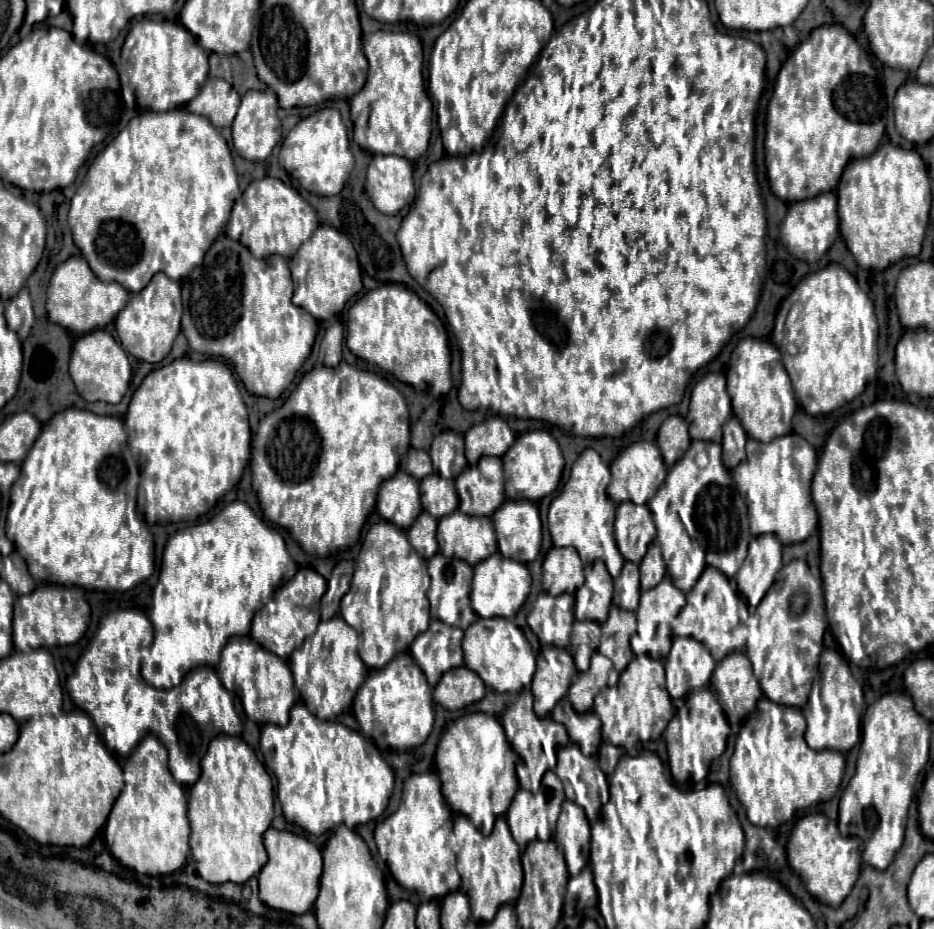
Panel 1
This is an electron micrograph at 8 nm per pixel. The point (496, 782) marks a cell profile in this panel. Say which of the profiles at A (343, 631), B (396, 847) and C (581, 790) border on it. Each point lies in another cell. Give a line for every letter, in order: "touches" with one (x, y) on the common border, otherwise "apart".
A: apart
B: touches (442, 793)
C: apart

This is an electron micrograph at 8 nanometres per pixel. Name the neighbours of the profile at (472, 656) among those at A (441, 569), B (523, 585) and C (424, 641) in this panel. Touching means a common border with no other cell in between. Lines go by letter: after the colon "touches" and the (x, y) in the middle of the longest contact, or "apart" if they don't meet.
A: touches (471, 623)
B: touches (496, 616)
C: touches (462, 647)

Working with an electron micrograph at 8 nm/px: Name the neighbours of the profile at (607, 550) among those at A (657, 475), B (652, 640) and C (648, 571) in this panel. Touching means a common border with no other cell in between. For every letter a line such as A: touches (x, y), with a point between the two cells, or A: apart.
A: touches (608, 485)
B: apart
C: apart

